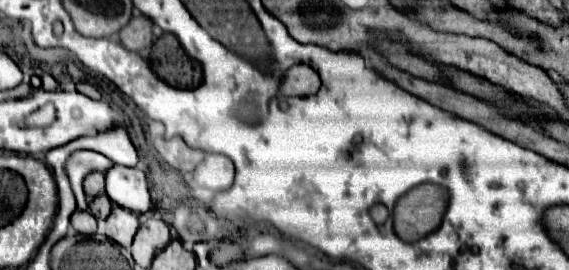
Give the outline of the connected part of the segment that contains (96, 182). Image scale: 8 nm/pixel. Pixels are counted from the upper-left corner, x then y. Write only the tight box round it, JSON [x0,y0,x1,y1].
[83,172,105,196]

